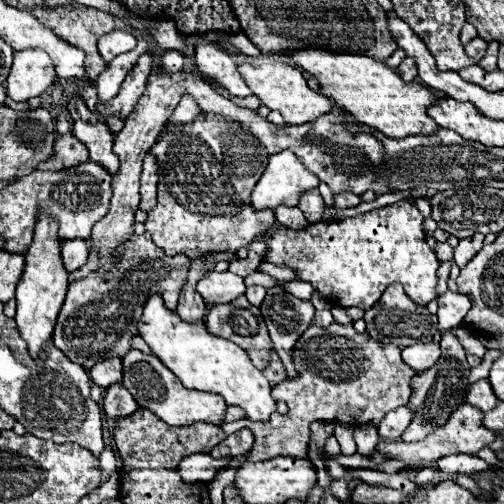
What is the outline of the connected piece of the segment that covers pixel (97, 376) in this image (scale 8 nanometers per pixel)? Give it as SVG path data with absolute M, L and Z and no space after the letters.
M112 356L108 360L98 362L90 370L90 376L92 376L92 382L98 384L100 388L108 388L108 386L120 382L122 380L122 360L120 360L120 356Z

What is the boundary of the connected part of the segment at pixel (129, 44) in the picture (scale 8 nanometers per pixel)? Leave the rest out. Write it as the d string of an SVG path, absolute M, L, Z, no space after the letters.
M112 30L98 40L98 52L104 62L110 62L114 56L130 52L136 46L136 38L126 30Z

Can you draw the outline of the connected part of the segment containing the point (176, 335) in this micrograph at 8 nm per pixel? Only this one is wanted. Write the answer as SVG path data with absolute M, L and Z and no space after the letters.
M150 296L150 300L146 300L138 334L150 346L152 354L158 356L186 388L220 394L226 404L240 406L248 420L254 422L268 422L270 414L276 412L276 402L270 396L270 384L266 376L252 364L250 356L234 342L212 336L202 320L196 324L180 320L178 312L164 306L162 296Z

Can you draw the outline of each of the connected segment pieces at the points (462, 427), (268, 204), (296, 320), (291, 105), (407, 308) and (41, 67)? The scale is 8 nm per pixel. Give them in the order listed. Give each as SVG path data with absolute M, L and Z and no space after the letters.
M460 404L460 406L452 412L448 424L440 426L436 432L432 432L432 434L426 436L424 440L412 442L412 444L406 444L406 442L402 442L402 440L396 440L396 442L380 442L376 448L378 448L380 452L392 456L394 460L406 462L408 466L418 466L418 464L426 464L426 462L434 462L434 460L444 458L444 456L450 456L450 454L476 454L478 450L482 450L482 448L486 448L490 442L494 442L494 436L496 436L492 430L484 428L482 418L484 418L484 414L482 414L478 408L474 408L474 406L470 406L470 404Z
M282 150L270 156L270 162L252 192L254 210L270 208L280 204L298 206L300 196L318 188L320 180L296 158L294 152Z
M276 286L276 288L268 290L264 304L260 306L260 312L266 320L270 338L274 342L274 348L276 348L280 360L286 366L288 376L296 378L298 372L294 368L292 352L296 346L296 340L312 324L312 318L314 318L312 302L300 300Z
M270 56L250 58L246 64L240 66L240 74L246 80L248 88L260 98L262 106L268 106L270 110L278 110L284 116L286 124L292 124L292 126L306 124L306 122L320 118L322 114L328 114L328 110L336 108L336 104L332 100L328 100L326 96L322 96L318 92L312 92L306 86L306 80L296 66L282 64Z
M392 284L386 288L382 298L364 314L366 320L366 332L382 342L382 344L396 344L400 348L418 344L418 342L432 342L434 334L438 332L438 318L436 314L430 314L426 306L414 304L402 290L400 284Z
M40 50L14 52L14 62L8 74L8 96L14 102L40 96L54 84L56 72L52 60Z

